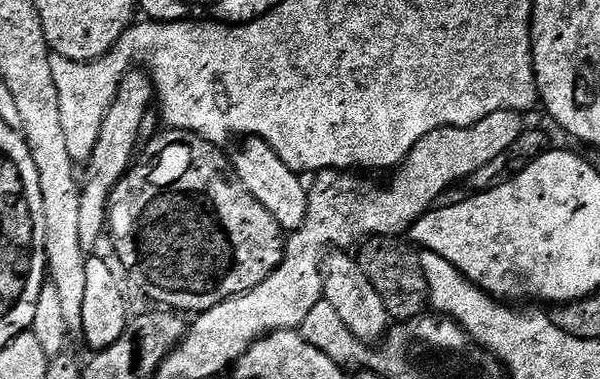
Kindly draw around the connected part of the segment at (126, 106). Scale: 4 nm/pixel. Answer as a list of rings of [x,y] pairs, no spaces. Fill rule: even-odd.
[[[132,71],[126,73],[123,76],[123,81],[119,85],[117,95],[113,99],[113,103],[109,107],[109,111],[105,115],[105,119],[101,123],[101,135],[97,135],[97,143],[93,147],[93,155],[85,163],[85,169],[87,174],[84,172],[81,177],[81,188],[83,194],[81,195],[81,243],[83,244],[84,250],[91,251],[95,244],[99,241],[99,236],[104,236],[105,230],[109,225],[109,202],[111,199],[111,191],[115,188],[115,184],[127,174],[128,169],[133,164],[133,158],[136,156],[137,146],[140,144],[139,132],[143,129],[143,120],[147,117],[147,108],[153,105],[153,86],[151,78],[146,72]]]

